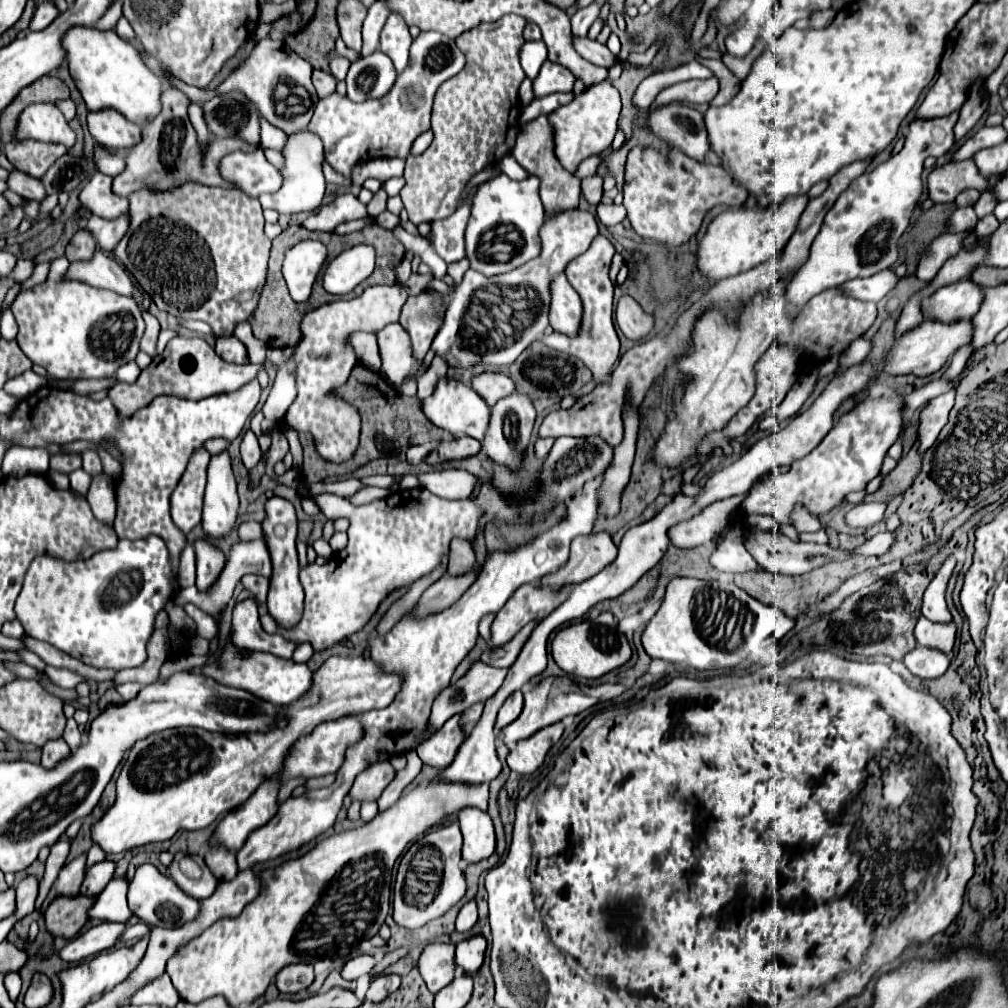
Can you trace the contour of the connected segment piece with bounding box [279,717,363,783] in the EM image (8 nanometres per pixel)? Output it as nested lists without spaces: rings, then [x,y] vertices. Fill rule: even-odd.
[[[341,717],[337,721],[327,721],[319,727],[315,727],[315,731],[311,731],[311,735],[303,735],[303,739],[299,739],[299,743],[295,743],[295,747],[291,747],[291,755],[287,755],[287,763],[283,763],[283,771],[279,771],[279,775],[283,775],[283,783],[295,777],[321,777],[321,775],[329,775],[329,773],[337,773],[337,769],[341,767],[343,759],[345,759],[345,749],[353,743],[357,743],[363,737],[363,729],[359,727],[359,719],[357,717]]]

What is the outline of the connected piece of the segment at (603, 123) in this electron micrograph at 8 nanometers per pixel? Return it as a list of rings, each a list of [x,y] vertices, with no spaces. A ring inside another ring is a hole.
[[[605,79],[603,83],[595,83],[595,87],[587,87],[571,103],[549,113],[547,119],[553,127],[555,157],[559,159],[559,163],[570,173],[574,173],[583,159],[609,149],[619,127],[617,125],[619,111],[621,111],[619,91],[613,87],[609,79]]]

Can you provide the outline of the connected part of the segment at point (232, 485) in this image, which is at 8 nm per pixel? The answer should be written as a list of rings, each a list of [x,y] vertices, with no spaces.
[[[227,451],[211,455],[207,467],[207,489],[203,507],[203,529],[207,537],[215,539],[235,529],[235,517],[239,509],[237,483],[231,469]]]

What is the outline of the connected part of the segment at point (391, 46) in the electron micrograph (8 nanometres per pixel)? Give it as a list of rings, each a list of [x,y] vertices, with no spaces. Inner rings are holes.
[[[389,15],[381,31],[381,51],[385,51],[391,57],[397,73],[401,73],[407,67],[409,47],[411,47],[411,35],[407,23],[403,21],[401,15]]]

